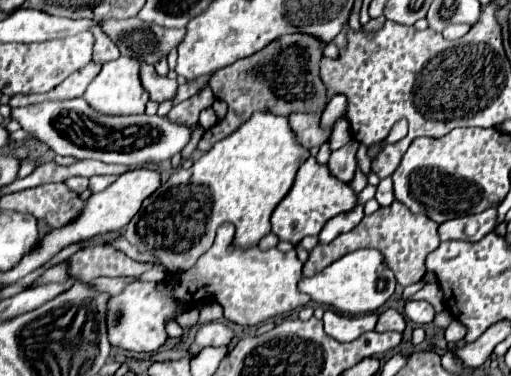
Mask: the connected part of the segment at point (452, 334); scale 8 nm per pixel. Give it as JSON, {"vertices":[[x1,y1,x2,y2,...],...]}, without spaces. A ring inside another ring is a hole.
{"vertices":[[453,319,451,324,445,330,445,339,447,343,457,343,462,340,467,333,467,329,458,320]]}

